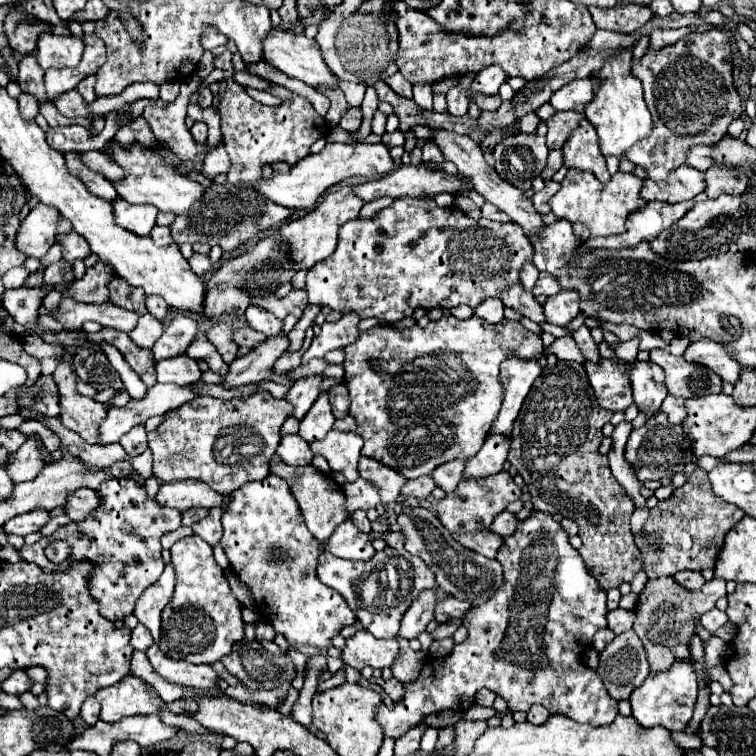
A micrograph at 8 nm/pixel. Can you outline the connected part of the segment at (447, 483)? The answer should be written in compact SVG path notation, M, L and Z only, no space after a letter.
M450 461L448 465L440 465L440 469L434 469L434 473L430 475L436 483L436 487L444 489L446 493L452 493L458 485L458 481L462 479L460 473L464 471L464 463L466 461Z

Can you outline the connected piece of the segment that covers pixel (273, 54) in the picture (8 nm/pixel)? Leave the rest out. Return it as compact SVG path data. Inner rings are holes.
M272 27L268 35L262 39L262 59L272 67L276 67L278 71L304 81L306 85L312 85L312 87L338 85L338 79L332 77L332 73L328 73L328 67L320 57L320 49L316 49L316 45L312 45L312 39L304 35L294 35L294 33L282 31L280 27Z

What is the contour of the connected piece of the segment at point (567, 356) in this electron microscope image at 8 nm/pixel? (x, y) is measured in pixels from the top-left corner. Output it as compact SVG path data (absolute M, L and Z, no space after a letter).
M566 335L566 337L556 339L550 347L546 347L546 349L542 351L540 357L544 357L544 355L556 355L556 357L562 359L562 361L576 361L576 363L584 363L584 361L586 361L586 357L584 357L582 351L578 349L578 345L576 345L576 341L572 339L572 335Z

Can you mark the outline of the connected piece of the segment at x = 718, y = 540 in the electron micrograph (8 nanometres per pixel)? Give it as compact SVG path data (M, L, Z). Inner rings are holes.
M696 469L692 475L688 475L682 487L674 489L670 499L664 499L650 509L650 517L642 527L642 535L634 537L636 547L642 555L642 571L648 579L658 579L662 575L674 575L684 569L714 569L714 557L722 547L724 535L742 517L742 509L722 501L712 491L708 473L704 469Z

